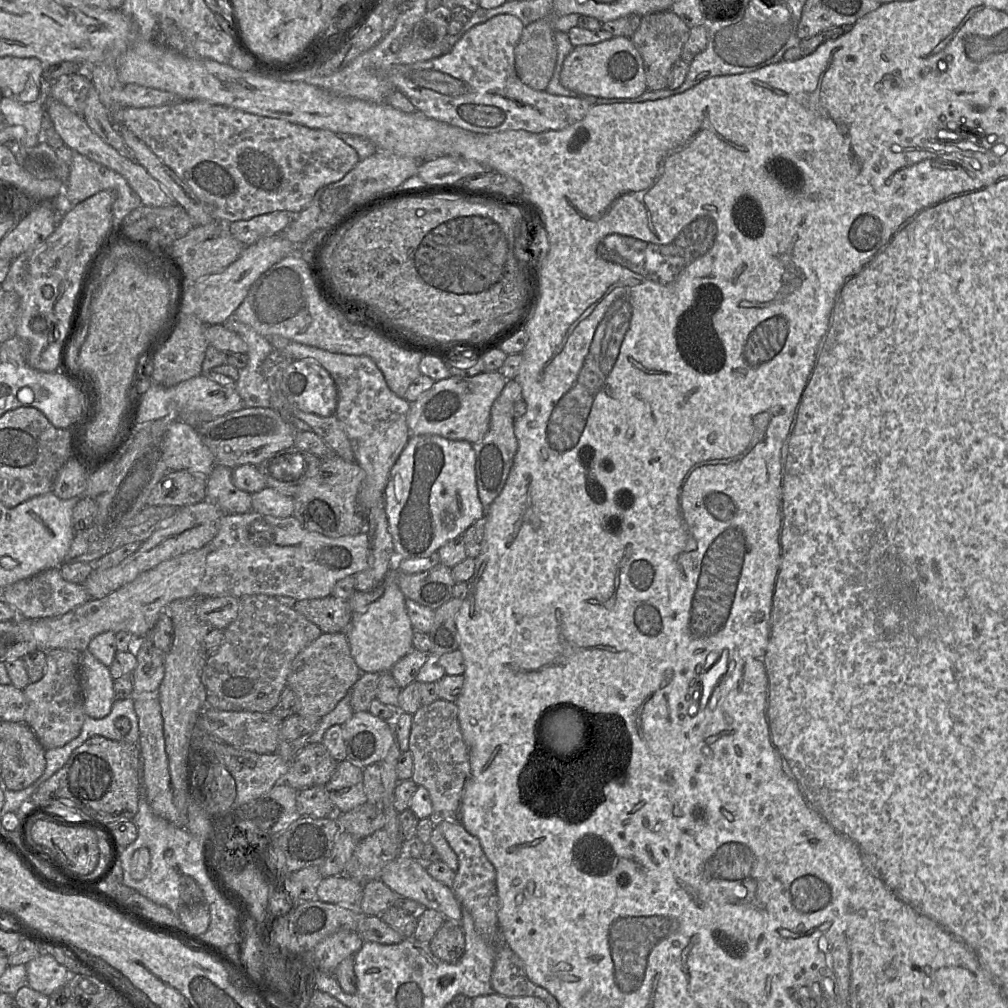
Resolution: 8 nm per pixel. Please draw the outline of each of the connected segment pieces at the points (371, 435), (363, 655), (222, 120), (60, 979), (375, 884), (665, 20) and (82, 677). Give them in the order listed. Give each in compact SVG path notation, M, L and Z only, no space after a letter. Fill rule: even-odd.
M278 335L265 338L274 349L293 360L315 359L333 378L337 387L335 415L352 443L355 462L365 471L365 479L357 496L358 505L364 512L368 511L384 500L390 471L410 438L407 425L410 402L390 390L381 370L368 356L332 353Z
M392 568L385 577L383 595L362 612L353 613L344 632L351 655L362 673L390 672L395 663L415 649L412 643L414 629L407 614L405 599L396 582L396 571Z
M206 101L118 108L110 115L114 125L117 121L126 126L189 186L215 221L247 220L275 211L298 214L320 188L341 180L360 161L356 150L330 130L312 129Z
M41 953L25 964L27 970L28 986L46 996L50 996L61 987L68 979L70 972L59 964L48 953Z
M380 879L363 883L362 895L356 906L360 914L380 916L386 909L396 905L397 895Z
M671 10L655 12L642 17L641 24L630 38L643 60L649 91L667 88L674 64L681 58L682 49L690 34L690 28Z
M88 650L80 653L79 680L85 715L94 719L102 719L107 716L115 700L114 680L109 668Z

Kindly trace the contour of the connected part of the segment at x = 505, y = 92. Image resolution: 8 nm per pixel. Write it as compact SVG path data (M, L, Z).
M511 14L496 15L484 23L480 23L470 29L452 48L452 50L438 58L431 59L424 62L416 62L413 64L400 64L394 66L390 70L390 82L395 88L403 93L409 101L414 105L416 110L422 112L427 117L445 122L447 124L460 127L462 129L478 133L478 134L493 134L504 132L507 130L525 130L531 133L542 133L549 130L561 130L580 120L582 120L590 109L591 105L582 99L574 97L566 97L559 95L552 95L544 91L534 90L525 85L518 77L515 68L515 47L520 39L524 25L519 18Z

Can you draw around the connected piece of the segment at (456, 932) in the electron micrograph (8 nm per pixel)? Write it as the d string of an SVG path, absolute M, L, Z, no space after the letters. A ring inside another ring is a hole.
M446 919L429 942L434 956L447 963L456 963L465 951L464 932L460 922Z

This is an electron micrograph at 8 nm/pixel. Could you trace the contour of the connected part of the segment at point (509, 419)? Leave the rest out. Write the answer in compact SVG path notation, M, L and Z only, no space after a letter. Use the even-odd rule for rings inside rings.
M507 380L503 390L491 406L488 432L480 442L471 443L475 451L478 495L485 510L502 491L518 449L518 441L514 433L513 407L519 400L522 400L521 386L516 380Z

